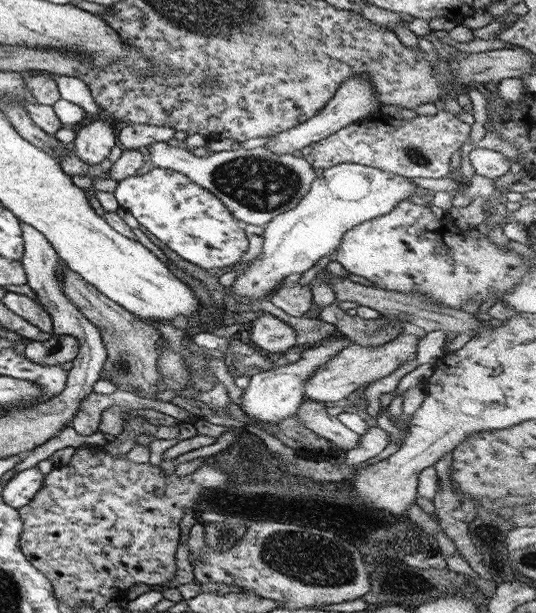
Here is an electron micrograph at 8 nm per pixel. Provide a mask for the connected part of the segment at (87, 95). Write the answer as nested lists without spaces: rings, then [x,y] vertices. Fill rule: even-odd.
[[[30,70],[22,74],[24,77],[26,75],[49,75],[57,83],[61,99],[79,105],[79,107],[82,107],[87,113],[91,113],[91,115],[98,115],[99,111],[101,111],[101,107],[99,107],[99,104],[95,102],[91,95],[88,85],[82,79],[52,74],[43,70]]]

